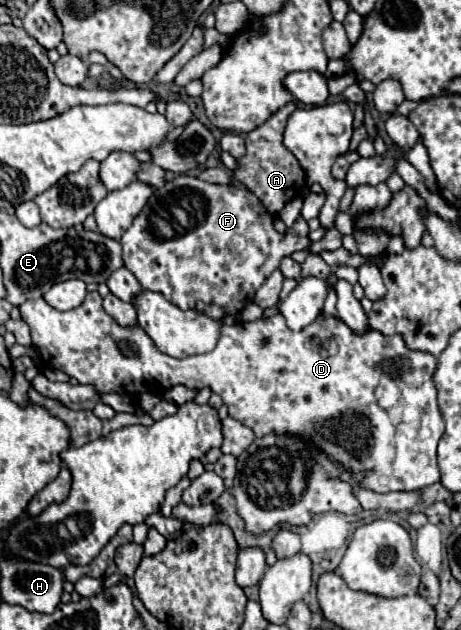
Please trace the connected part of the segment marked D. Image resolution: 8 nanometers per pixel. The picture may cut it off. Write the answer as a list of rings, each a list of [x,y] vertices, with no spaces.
[[[89,292],[81,306],[67,312],[51,308],[43,298],[29,300],[21,304],[21,316],[31,326],[31,338],[41,352],[43,364],[53,370],[63,370],[67,376],[77,378],[79,384],[91,384],[99,394],[127,394],[137,398],[143,392],[163,394],[177,384],[193,390],[209,386],[223,398],[229,416],[251,428],[255,436],[261,438],[269,432],[297,434],[317,442],[331,460],[341,462],[349,470],[371,470],[373,474],[361,482],[367,490],[421,490],[439,482],[437,442],[445,432],[445,422],[437,406],[437,388],[433,384],[437,358],[433,354],[409,350],[405,342],[401,342],[401,336],[385,338],[375,330],[359,336],[339,318],[327,318],[325,314],[305,330],[293,332],[285,324],[285,318],[277,314],[265,320],[241,320],[233,326],[223,326],[215,350],[175,360],[161,354],[141,326],[121,328],[113,322],[103,310],[99,292]]]

